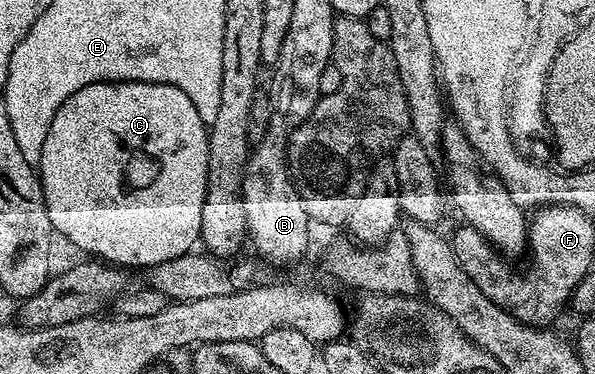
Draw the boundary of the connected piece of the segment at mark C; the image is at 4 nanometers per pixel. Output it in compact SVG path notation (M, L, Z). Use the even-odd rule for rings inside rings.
M111 80L104 84L89 84L84 86L84 90L76 90L76 94L72 94L72 98L65 100L60 110L56 110L56 118L52 118L52 126L48 126L48 138L44 138L44 154L40 154L40 162L36 165L42 181L42 193L51 229L57 235L59 232L64 239L71 240L76 247L90 252L86 254L91 257L101 258L115 266L146 270L160 262L185 256L200 240L200 210L204 210L204 194L208 182L209 145L208 125L200 118L200 110L196 110L196 106L192 106L192 98L188 98L184 90L176 90L176 86L139 80Z

